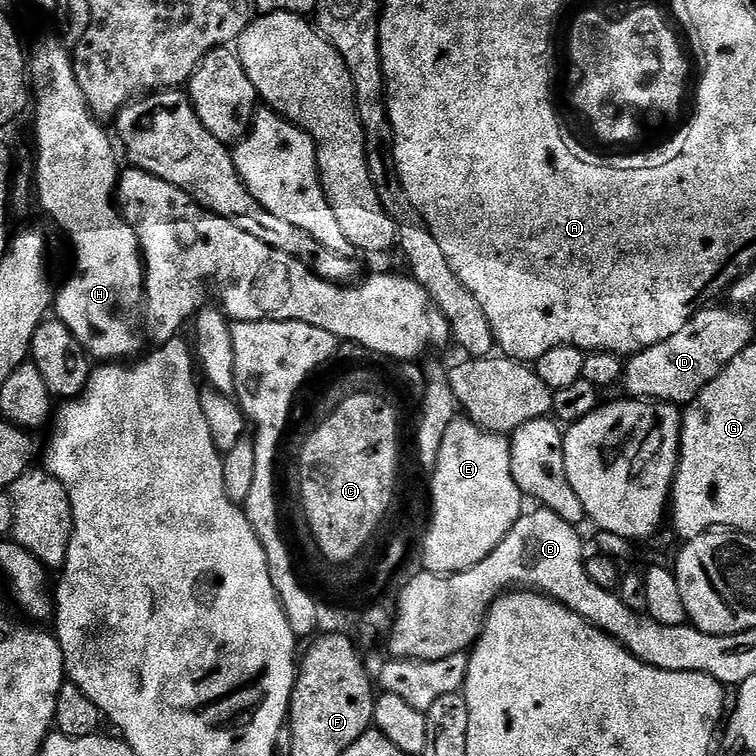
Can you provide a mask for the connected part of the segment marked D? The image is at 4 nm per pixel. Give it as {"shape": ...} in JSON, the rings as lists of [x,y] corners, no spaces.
{"shape":[[[701,307],[692,319],[678,330],[678,334],[658,342],[658,346],[644,348],[631,357],[624,366],[622,388],[629,397],[637,400],[658,400],[665,404],[687,406],[707,384],[753,340],[744,332],[740,320],[728,320],[728,310]]]}

